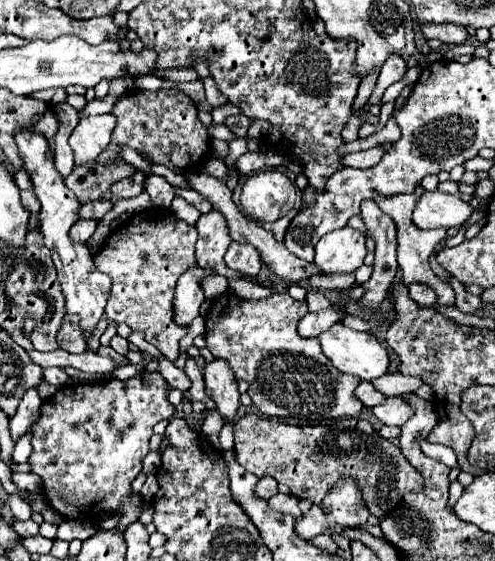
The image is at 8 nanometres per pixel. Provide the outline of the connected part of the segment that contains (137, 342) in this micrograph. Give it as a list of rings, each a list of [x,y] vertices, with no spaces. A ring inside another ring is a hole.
[[[131,332],[131,334],[127,336],[127,340],[131,342],[131,344],[137,346],[140,351],[145,351],[150,354],[153,359],[159,360],[164,358],[163,354],[161,354],[161,352],[159,352],[155,346],[145,340],[145,336],[142,332]]]

